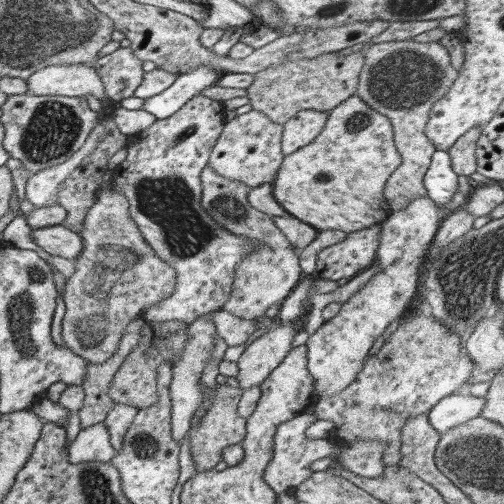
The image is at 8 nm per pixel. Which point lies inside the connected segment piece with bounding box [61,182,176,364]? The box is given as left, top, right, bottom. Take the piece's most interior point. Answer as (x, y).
(117, 275)

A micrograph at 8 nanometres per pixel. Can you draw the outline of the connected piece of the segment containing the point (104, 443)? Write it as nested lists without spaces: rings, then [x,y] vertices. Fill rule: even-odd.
[[[104,422],[80,430],[69,448],[69,460],[74,465],[108,463],[115,454]]]

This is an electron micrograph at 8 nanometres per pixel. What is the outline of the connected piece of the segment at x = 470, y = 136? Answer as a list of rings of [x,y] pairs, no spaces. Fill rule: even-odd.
[[[472,129],[465,132],[449,148],[447,153],[450,155],[451,167],[457,174],[470,174],[476,170],[476,149],[479,136],[479,129]]]

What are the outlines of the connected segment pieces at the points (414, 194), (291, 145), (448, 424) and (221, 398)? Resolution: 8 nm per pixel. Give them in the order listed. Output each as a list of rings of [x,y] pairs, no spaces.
[[[407,39],[389,41],[372,45],[365,55],[364,66],[358,80],[358,95],[368,106],[376,112],[386,115],[392,123],[396,148],[401,154],[400,166],[389,176],[384,187],[384,196],[392,211],[404,210],[411,200],[427,196],[423,178],[437,151],[431,140],[425,135],[426,123],[429,119],[432,105],[440,100],[454,84],[459,72],[452,67],[450,55],[439,42],[418,42]]]
[[[306,109],[297,112],[283,124],[281,149],[284,156],[310,144],[325,127],[329,111]]]
[[[468,391],[449,394],[427,413],[430,425],[443,434],[479,416],[484,403],[485,397],[474,397]]]
[[[216,385],[213,401],[208,411],[202,416],[194,430],[189,431],[190,455],[194,461],[196,472],[213,470],[222,461],[222,450],[228,446],[242,444],[247,434],[247,420],[242,418],[237,411],[238,403],[243,395],[242,388]]]

